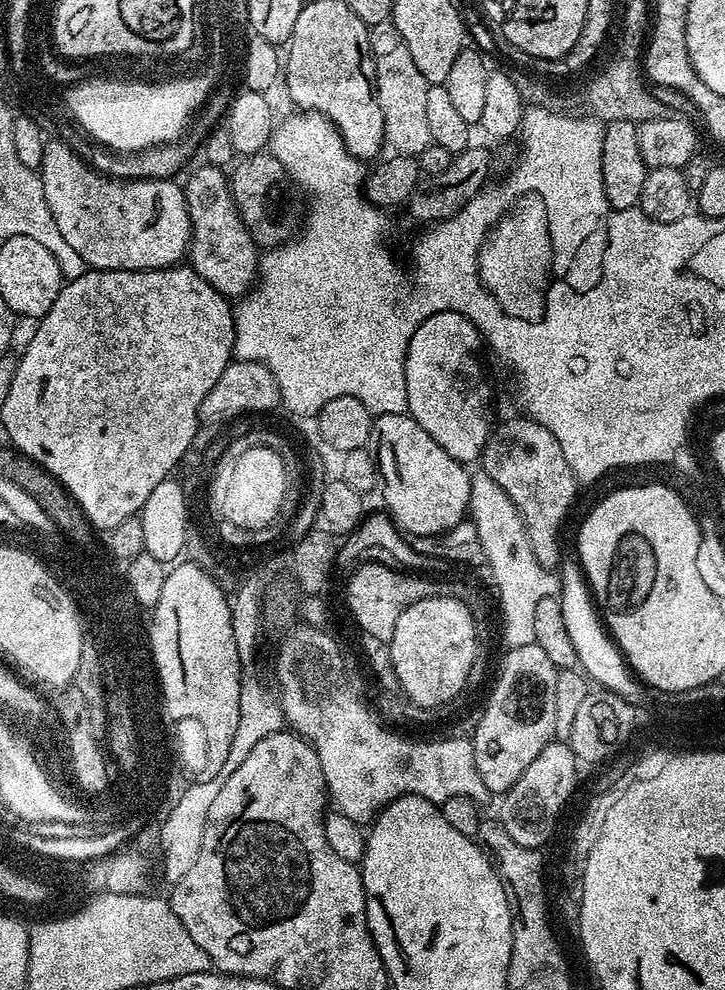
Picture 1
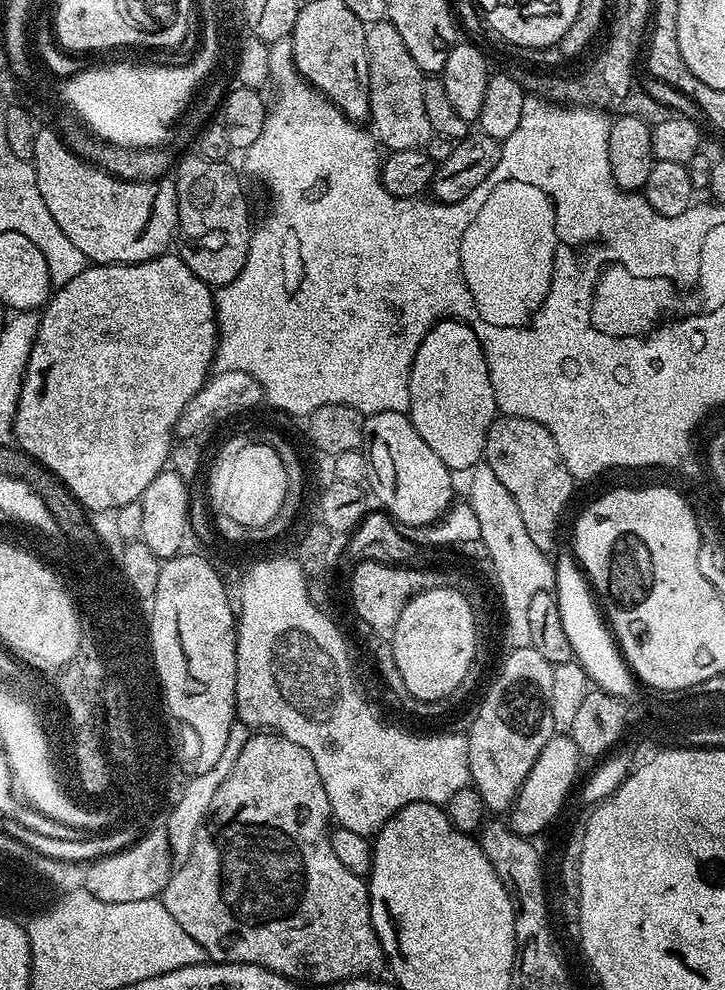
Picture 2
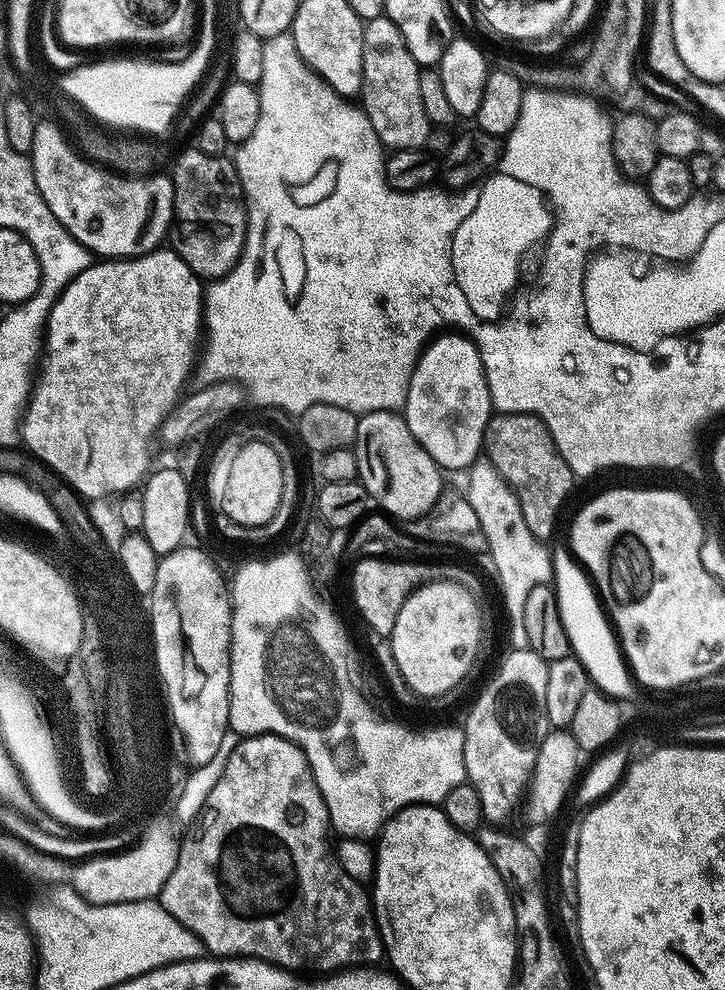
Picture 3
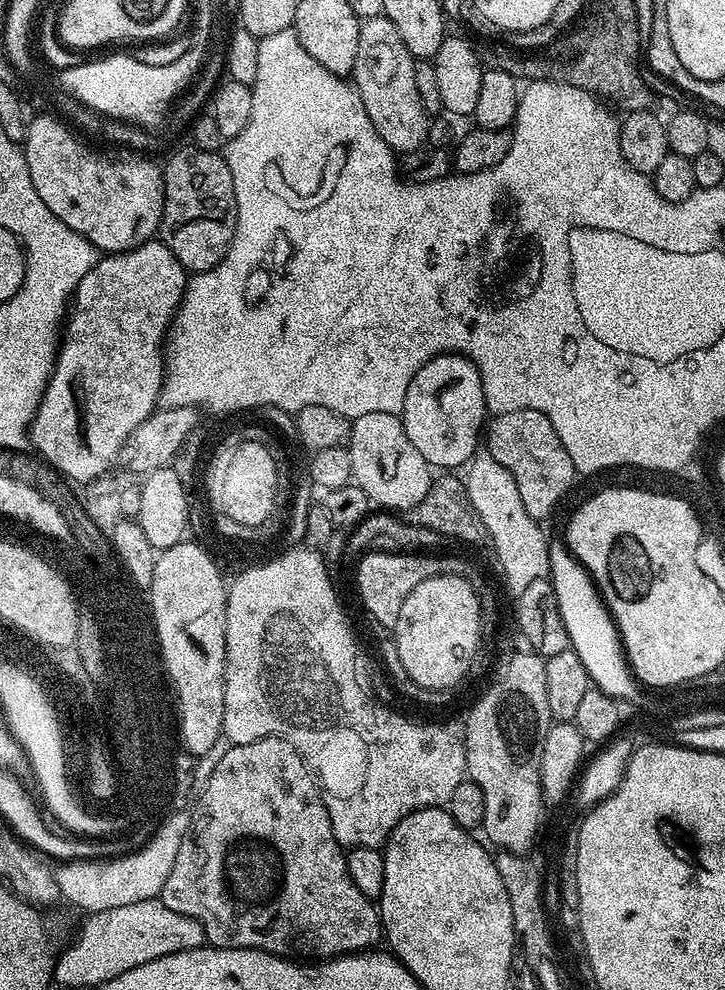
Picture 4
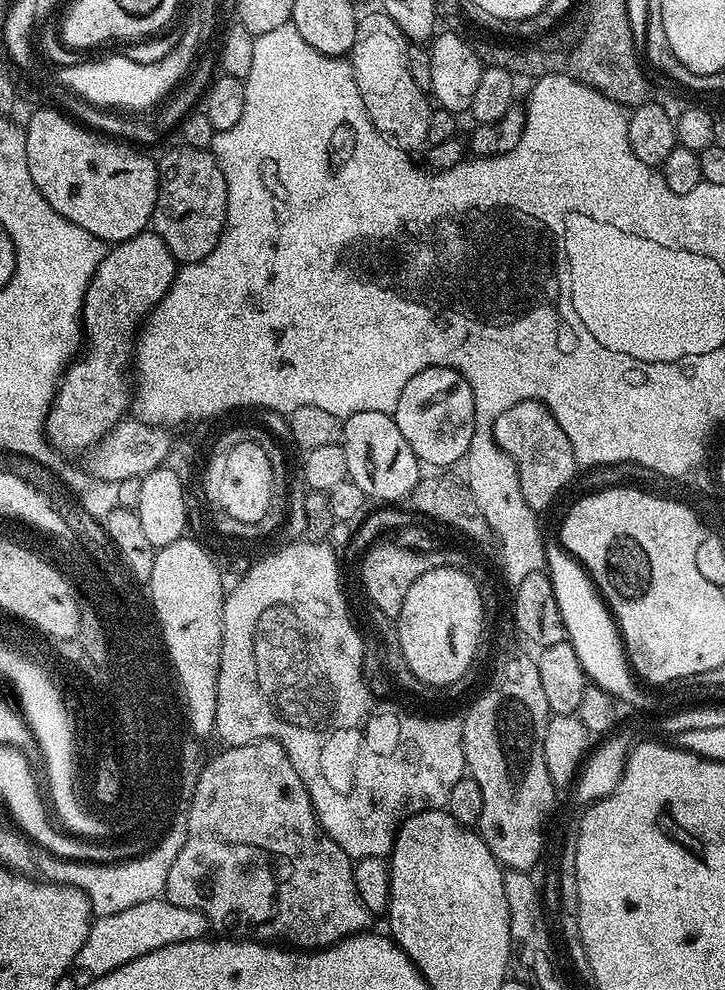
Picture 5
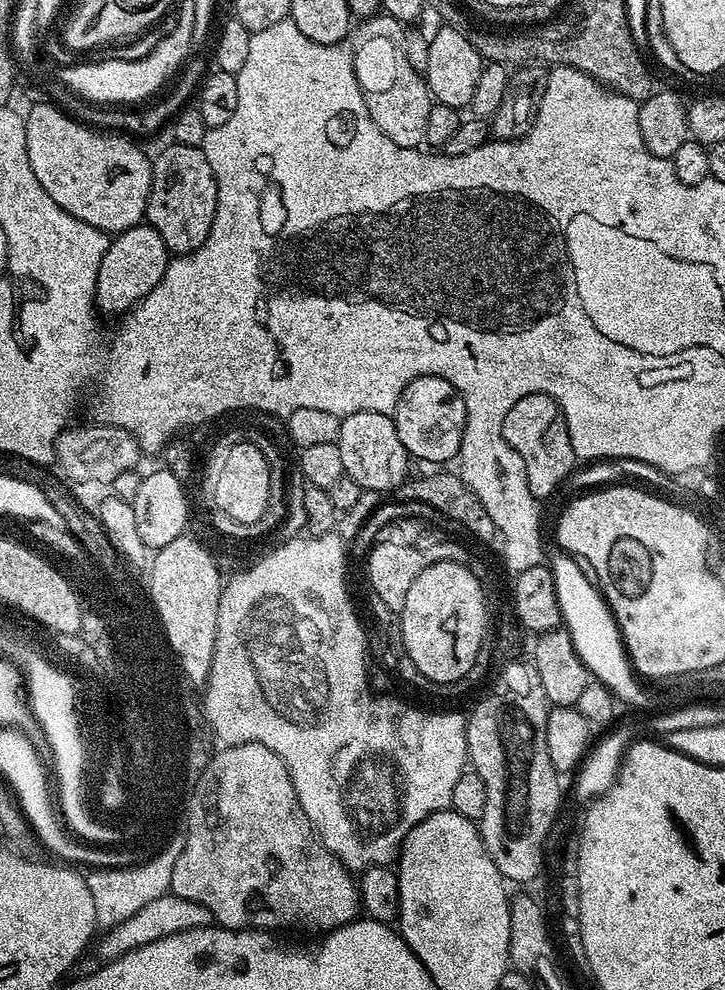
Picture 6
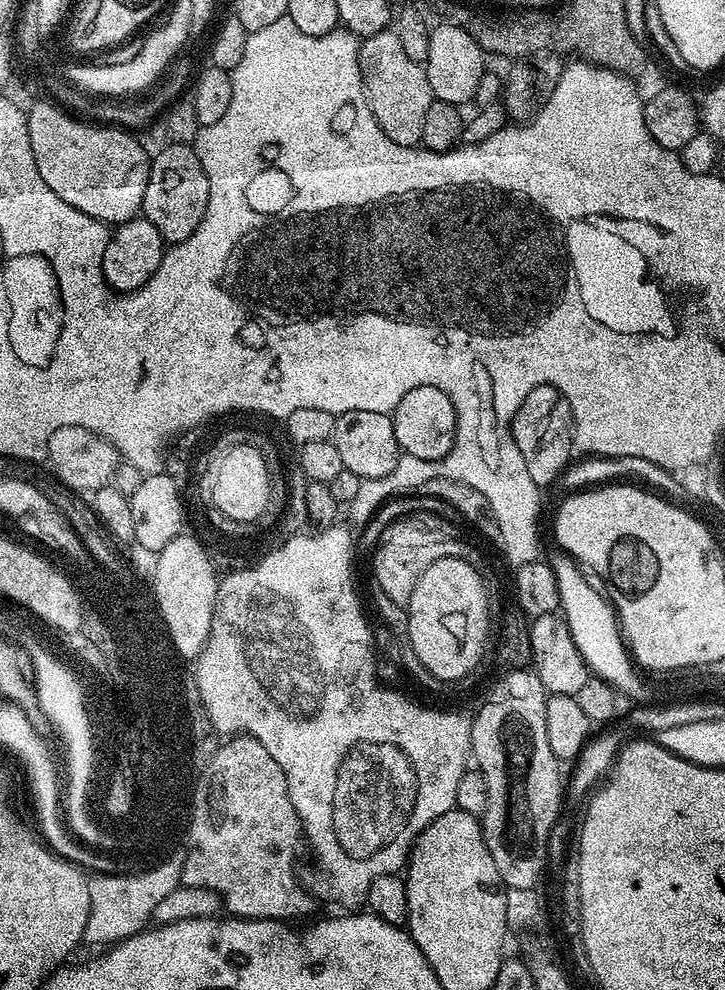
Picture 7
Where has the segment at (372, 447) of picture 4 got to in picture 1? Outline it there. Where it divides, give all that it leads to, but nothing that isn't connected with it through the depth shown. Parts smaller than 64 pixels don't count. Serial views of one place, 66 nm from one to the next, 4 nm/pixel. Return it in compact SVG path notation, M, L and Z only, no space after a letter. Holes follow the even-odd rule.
M403 412L377 415L374 420L374 455L384 504L397 528L409 536L436 538L465 519L472 476L418 422Z

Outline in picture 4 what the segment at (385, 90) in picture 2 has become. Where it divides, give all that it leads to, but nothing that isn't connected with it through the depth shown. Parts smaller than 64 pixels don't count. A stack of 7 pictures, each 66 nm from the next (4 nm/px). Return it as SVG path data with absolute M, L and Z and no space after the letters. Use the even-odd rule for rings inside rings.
M381 14L361 20L358 34L358 58L354 58L354 66L350 73L351 83L356 86L356 93L362 98L362 106L366 106L366 114L370 114L370 122L374 122L374 130L391 148L393 153L403 154L413 152L416 148L425 147L428 138L430 117L424 108L422 94L418 94L418 85L414 83L414 66L416 60L408 53L404 39L398 34L398 26Z

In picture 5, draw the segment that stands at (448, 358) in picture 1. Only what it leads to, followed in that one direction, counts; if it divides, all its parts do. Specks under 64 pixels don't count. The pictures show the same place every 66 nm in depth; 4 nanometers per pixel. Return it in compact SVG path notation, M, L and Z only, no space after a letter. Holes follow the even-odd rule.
M427 368L422 374L414 374L414 378L402 386L402 394L398 394L394 415L402 438L410 442L410 450L414 450L421 465L433 464L433 469L444 470L459 465L468 455L470 438L476 433L474 394L470 382L456 369Z

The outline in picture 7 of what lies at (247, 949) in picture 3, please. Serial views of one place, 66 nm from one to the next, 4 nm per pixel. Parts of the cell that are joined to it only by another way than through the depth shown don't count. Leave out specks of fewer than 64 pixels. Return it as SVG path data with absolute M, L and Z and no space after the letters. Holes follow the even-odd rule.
M242 740L234 744L228 745L213 760L211 768L198 776L196 787L198 794L195 794L194 810L192 819L187 821L188 832L186 844L189 845L188 852L183 853L184 865L182 866L182 874L180 875L183 887L186 888L205 888L206 890L214 890L220 895L223 907L228 908L233 917L242 920L283 920L285 922L296 922L299 916L308 916L315 910L316 904L312 901L313 893L300 885L300 880L296 877L296 863L300 860L300 851L305 851L306 841L304 839L304 828L300 825L298 814L294 810L294 802L290 802L290 794L286 786L286 774L282 774L282 766L278 766L278 762L274 762L274 758L270 758L268 751L264 752L260 745L252 743L252 741Z

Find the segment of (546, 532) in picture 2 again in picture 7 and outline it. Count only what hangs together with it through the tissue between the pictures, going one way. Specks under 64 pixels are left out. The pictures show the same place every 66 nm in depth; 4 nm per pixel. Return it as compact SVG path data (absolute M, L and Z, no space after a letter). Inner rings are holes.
M549 384L534 386L534 390L526 394L522 406L518 406L518 414L514 414L512 437L518 446L518 454L522 454L526 462L530 478L534 478L538 486L552 484L556 479L559 481L565 475L569 467L568 459L571 458L572 452L574 453L572 411L566 398L557 388Z

